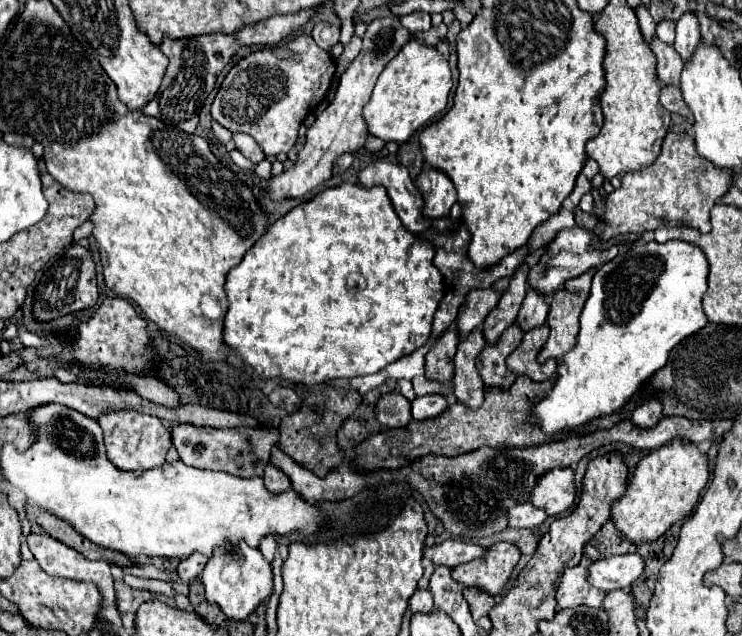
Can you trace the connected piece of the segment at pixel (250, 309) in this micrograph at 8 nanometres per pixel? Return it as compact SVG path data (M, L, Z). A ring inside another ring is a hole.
M344 183L340 187L326 189L318 193L314 199L288 211L276 223L272 223L266 229L266 235L260 237L248 249L240 265L230 269L224 285L226 299L228 299L228 311L224 317L224 343L232 351L240 353L244 365L254 367L254 373L260 379L276 379L276 381L302 385L302 387L312 387L332 379L352 379L360 375L370 375L370 373L378 373L380 369L394 363L396 359L416 351L430 339L430 323L442 299L442 275L434 267L434 247L430 247L430 243L422 243L416 235L406 231L406 227L402 227L402 221L392 209L394 207L386 195L386 189L382 187L366 189L362 185Z

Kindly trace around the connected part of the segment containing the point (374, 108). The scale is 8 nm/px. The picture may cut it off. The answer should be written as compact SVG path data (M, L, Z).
M410 39L400 53L380 73L368 105L364 107L364 119L370 135L382 141L408 141L422 125L440 115L448 107L448 95L452 89L452 75L448 61L418 39Z

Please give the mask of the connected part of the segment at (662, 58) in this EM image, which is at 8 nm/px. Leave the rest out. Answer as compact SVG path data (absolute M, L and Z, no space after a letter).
M654 39L650 47L658 59L656 73L658 73L658 79L662 81L662 85L680 87L680 73L682 73L684 63L682 63L682 59L678 59L678 53L674 51L674 47L664 45L660 39Z

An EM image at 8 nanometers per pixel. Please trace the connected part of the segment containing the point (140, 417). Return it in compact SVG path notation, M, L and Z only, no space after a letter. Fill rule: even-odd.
M108 411L98 419L104 431L106 443L106 457L114 467L122 471L140 471L140 469L154 469L164 463L164 457L172 445L170 431L162 425L158 417L144 415L138 411Z

